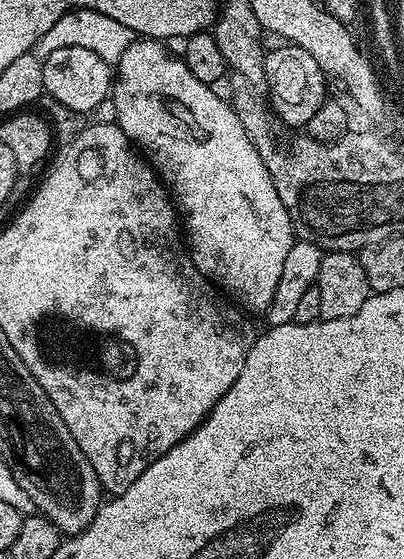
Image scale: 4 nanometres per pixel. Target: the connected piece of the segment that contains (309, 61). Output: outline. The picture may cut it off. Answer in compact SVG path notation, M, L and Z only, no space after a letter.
M292 45L277 46L281 47L275 48L274 51L273 48L266 50L265 53L265 87L267 92L269 91L267 103L282 124L285 122L289 127L301 129L307 121L311 121L311 117L315 117L315 113L327 101L327 76L319 61L315 61L315 57L307 53L307 49Z

